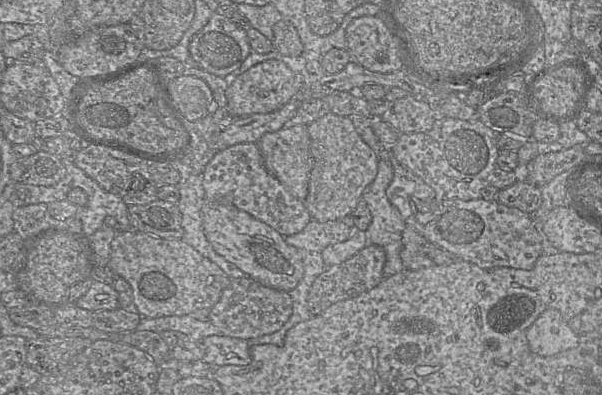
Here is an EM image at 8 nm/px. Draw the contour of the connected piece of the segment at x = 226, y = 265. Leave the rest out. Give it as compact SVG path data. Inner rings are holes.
M182 171L182 181L176 185L180 198L177 206L182 215L182 240L196 251L217 264L231 279L246 275L236 265L219 255L207 240L202 227L202 206L205 199L202 174L185 174Z

